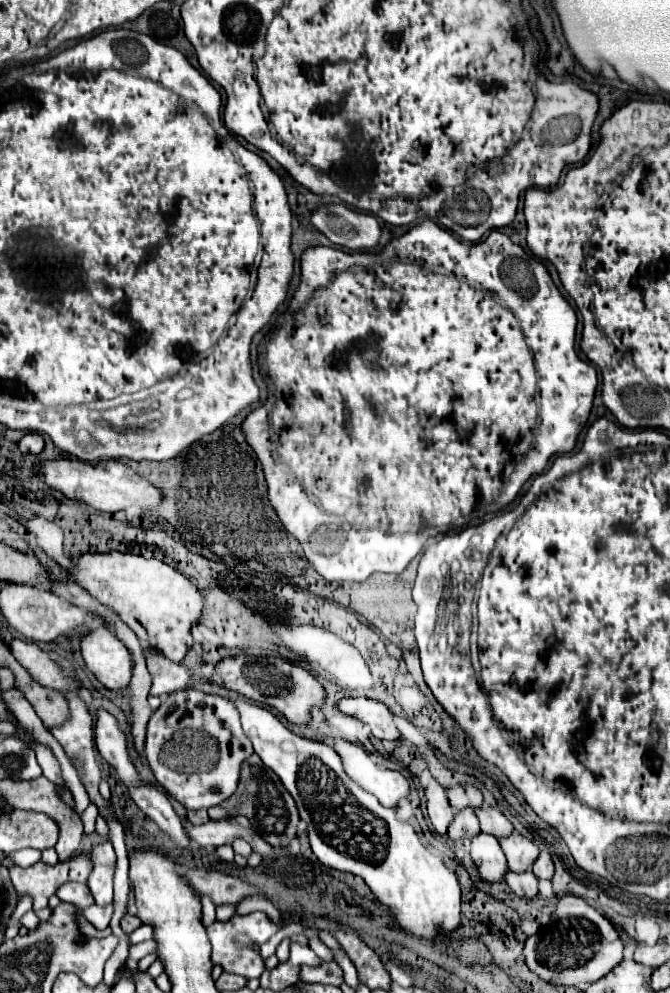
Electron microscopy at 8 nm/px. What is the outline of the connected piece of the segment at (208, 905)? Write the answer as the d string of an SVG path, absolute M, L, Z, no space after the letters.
M204 895L202 897L202 923L208 927L214 921L216 921L216 905L208 895Z

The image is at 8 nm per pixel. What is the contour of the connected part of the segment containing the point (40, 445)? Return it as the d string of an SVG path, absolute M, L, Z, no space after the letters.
M28 433L28 435L24 435L24 437L18 441L18 449L20 449L22 453L38 455L38 453L42 453L42 449L44 449L44 439L42 439L42 435Z

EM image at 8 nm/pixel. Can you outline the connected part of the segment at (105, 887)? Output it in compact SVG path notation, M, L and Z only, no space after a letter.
M107 841L92 849L94 871L88 877L87 885L96 899L96 903L112 903L114 897L113 877L116 871L116 853L112 843Z

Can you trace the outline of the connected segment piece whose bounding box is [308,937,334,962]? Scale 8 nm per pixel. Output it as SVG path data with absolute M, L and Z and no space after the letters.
M318 937L309 939L308 945L324 962L333 961L334 958L331 949L328 948Z

